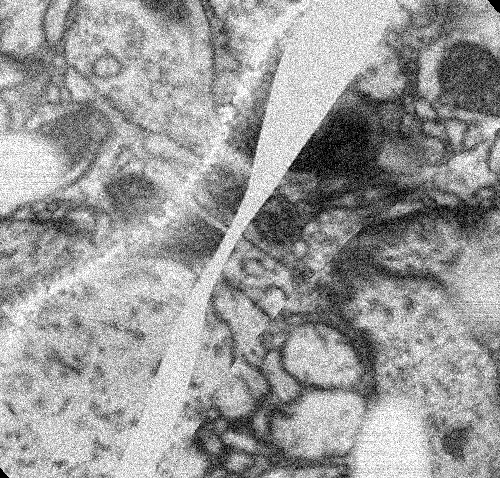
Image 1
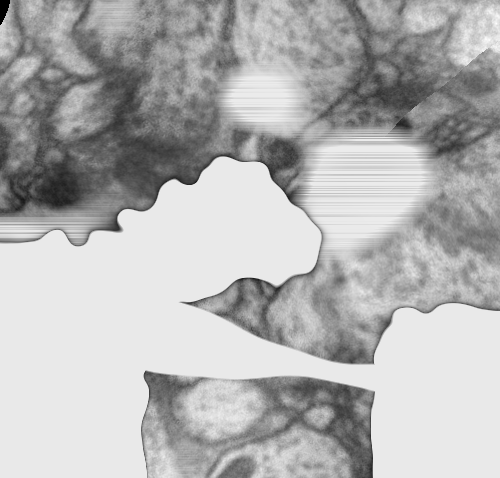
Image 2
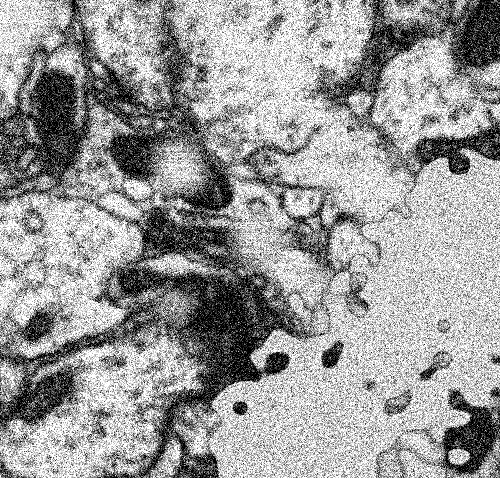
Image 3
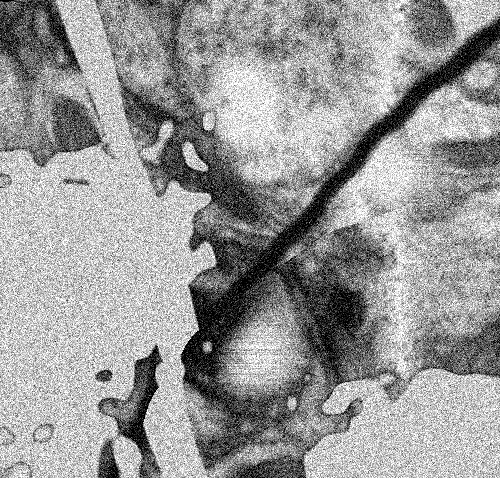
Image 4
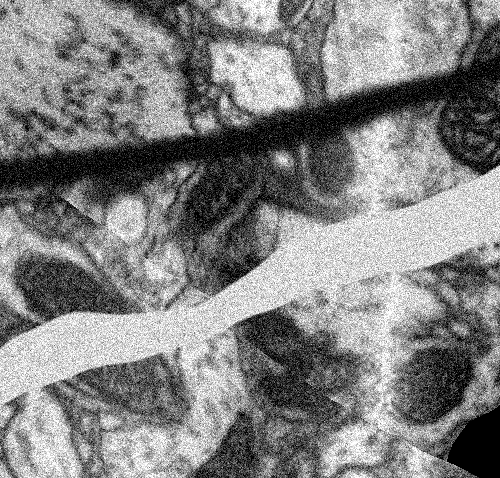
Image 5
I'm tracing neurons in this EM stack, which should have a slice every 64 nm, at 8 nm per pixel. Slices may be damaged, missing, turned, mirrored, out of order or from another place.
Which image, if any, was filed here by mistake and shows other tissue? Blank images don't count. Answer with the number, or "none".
none

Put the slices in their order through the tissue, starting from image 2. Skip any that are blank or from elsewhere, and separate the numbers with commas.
2, 3, 1, 4, 5

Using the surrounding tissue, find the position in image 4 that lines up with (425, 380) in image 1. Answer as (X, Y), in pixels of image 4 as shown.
(449, 265)

